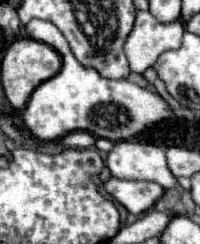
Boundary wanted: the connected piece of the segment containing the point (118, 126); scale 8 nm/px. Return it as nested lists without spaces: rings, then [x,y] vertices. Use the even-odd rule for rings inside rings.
[[[38,18],[30,20],[28,36],[50,44],[62,56],[60,72],[48,82],[42,82],[32,92],[28,106],[20,114],[22,124],[40,142],[62,140],[66,134],[76,130],[90,132],[96,138],[118,142],[120,138],[128,140],[140,134],[142,130],[146,130],[148,126],[154,126],[156,122],[162,122],[172,116],[166,100],[156,96],[154,92],[140,88],[130,80],[106,80],[106,78],[100,78],[96,70],[84,70],[84,66],[80,66],[76,58],[72,58],[72,52],[68,50],[68,42],[64,42],[64,36],[60,36],[60,30],[52,26],[52,22],[44,22]]]

